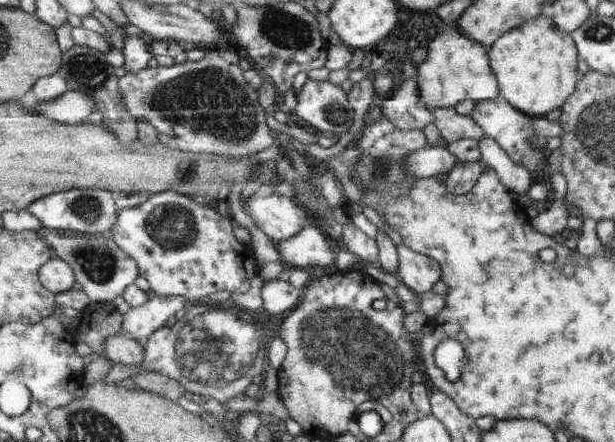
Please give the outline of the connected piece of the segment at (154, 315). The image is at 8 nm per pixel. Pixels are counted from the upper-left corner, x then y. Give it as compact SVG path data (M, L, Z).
M183 295L152 297L139 307L131 307L123 316L123 330L125 336L139 339L146 345L150 335L165 326L165 322L173 316L180 317L187 306L187 298Z

